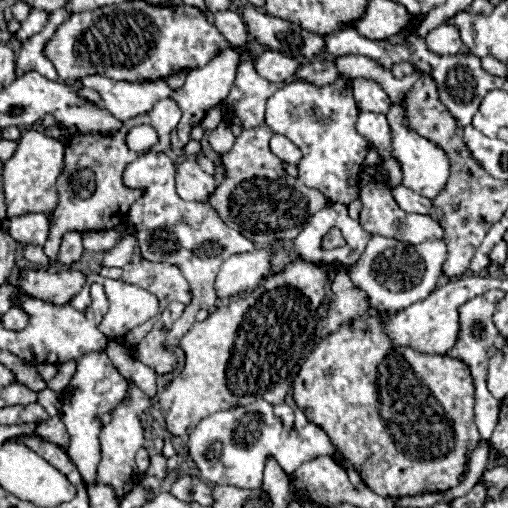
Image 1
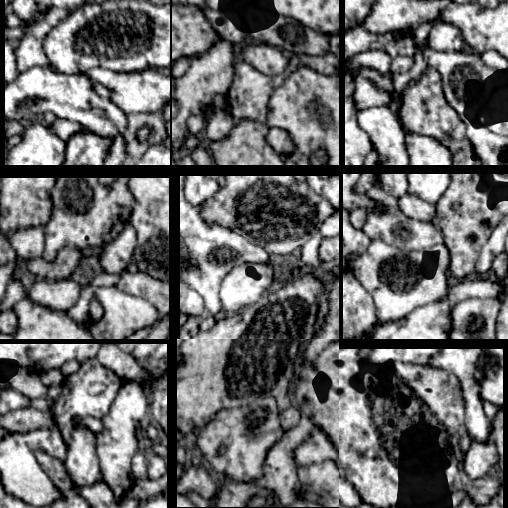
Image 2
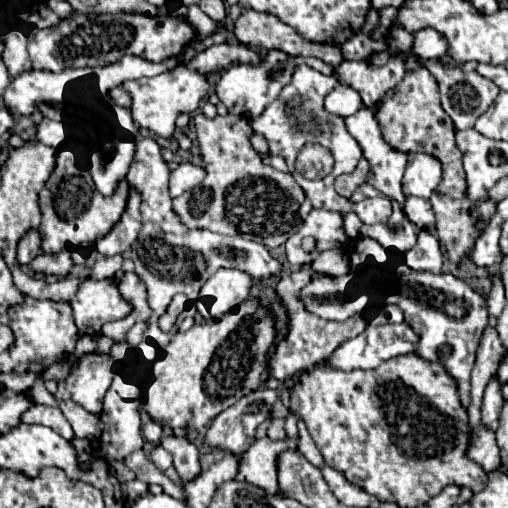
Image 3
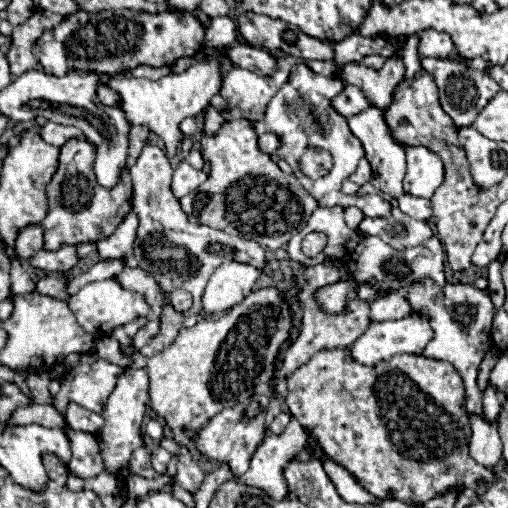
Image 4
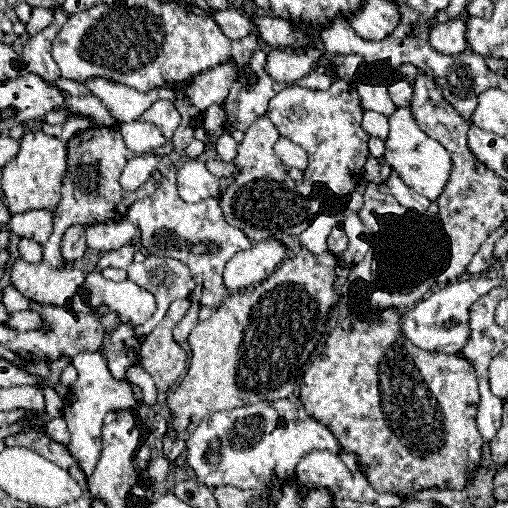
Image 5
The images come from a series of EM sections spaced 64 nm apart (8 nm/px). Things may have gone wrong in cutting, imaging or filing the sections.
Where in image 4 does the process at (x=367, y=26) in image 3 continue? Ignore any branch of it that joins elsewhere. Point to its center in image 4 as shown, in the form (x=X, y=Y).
(x=497, y=37)

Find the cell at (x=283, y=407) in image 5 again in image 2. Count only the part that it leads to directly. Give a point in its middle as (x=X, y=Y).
(x=291, y=417)

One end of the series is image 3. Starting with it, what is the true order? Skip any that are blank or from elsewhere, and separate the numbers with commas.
3, 4, 2, 1, 5

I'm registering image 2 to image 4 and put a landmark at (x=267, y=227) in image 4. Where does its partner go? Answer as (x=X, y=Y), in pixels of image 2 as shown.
(x=277, y=233)

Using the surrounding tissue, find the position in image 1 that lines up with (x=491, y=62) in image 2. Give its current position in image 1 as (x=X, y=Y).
(x=486, y=67)

